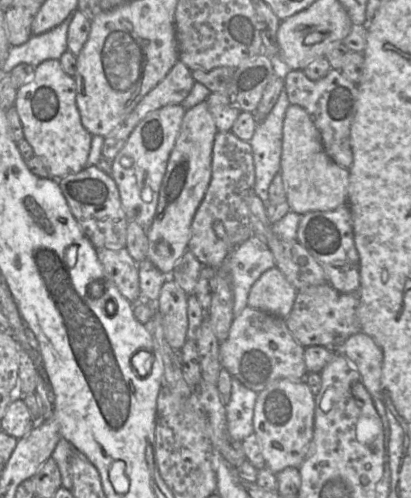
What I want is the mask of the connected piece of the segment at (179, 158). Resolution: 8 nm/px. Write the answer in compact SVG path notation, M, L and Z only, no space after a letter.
M206 101L185 111L160 187L156 213L152 224L146 230L146 259L166 276L172 273L176 263L188 250L191 224L211 180L213 146L217 132Z

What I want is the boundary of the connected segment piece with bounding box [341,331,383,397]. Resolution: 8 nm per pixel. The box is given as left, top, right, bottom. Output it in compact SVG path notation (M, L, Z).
M359 331L346 339L342 353L356 368L371 397L380 391L383 353L376 342L367 334Z

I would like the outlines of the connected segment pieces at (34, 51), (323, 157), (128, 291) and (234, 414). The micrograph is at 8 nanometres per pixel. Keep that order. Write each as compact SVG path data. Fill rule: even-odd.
M75 12L55 28L31 38L20 46L11 47L8 58L2 67L2 74L10 75L10 72L19 64L29 64L37 67L46 60L59 60L68 50L68 28Z
M291 103L283 122L280 173L290 211L304 215L313 211L332 211L347 203L349 169L341 167L328 156L320 132L307 111Z
M96 248L105 277L111 279L119 292L134 304L140 299L138 263L130 256L127 249Z
M232 377L231 399L225 406L228 431L234 440L243 441L254 433L253 415L256 392Z

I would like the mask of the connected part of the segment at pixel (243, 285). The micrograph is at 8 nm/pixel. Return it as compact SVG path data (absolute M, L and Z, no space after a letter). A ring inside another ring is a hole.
M255 235L231 250L219 268L227 271L230 277L234 318L248 306L248 295L252 285L265 271L273 267L275 259L272 252Z

